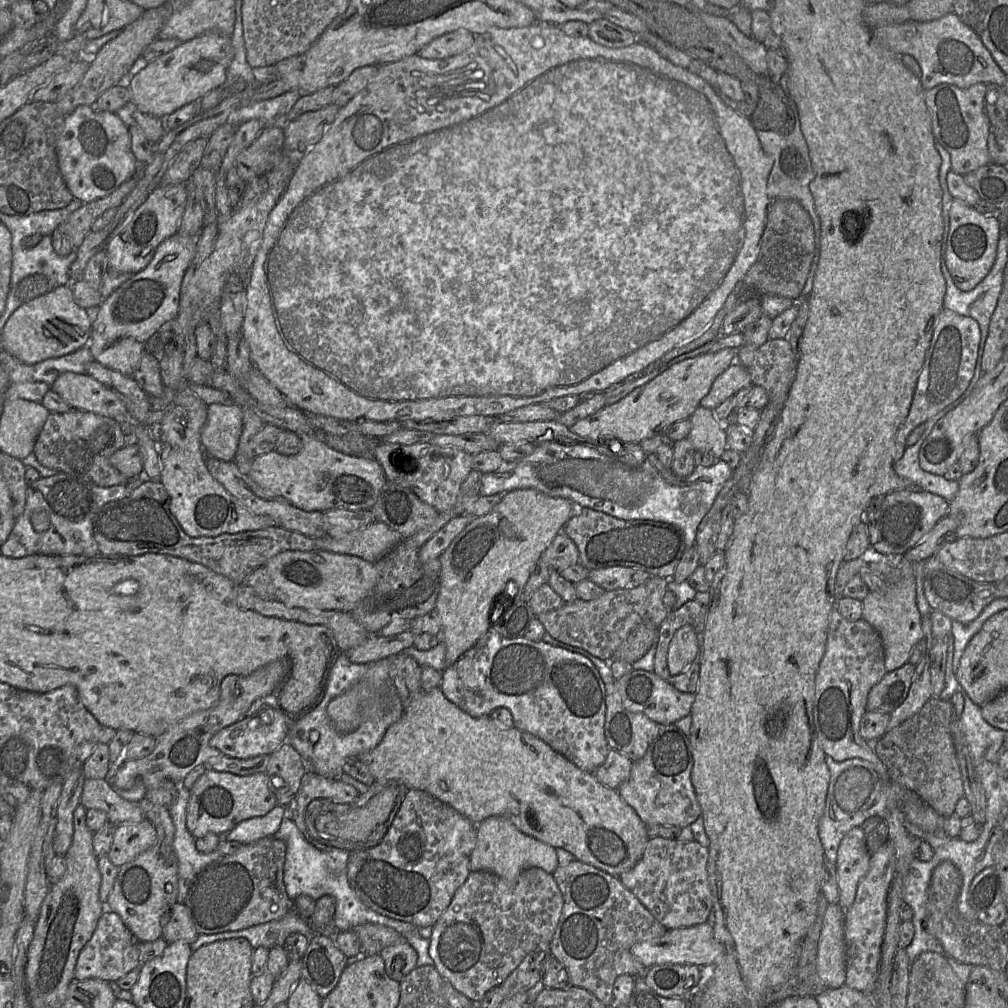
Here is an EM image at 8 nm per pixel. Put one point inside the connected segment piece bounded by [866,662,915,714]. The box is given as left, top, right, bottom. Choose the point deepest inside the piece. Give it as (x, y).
(889, 693)

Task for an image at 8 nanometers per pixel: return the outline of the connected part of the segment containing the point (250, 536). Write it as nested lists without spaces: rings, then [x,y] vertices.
[[[130,480],[130,492],[120,500],[107,503],[97,514],[93,523],[93,537],[98,545],[98,554],[104,556],[138,556],[147,553],[165,554],[184,558],[199,563],[210,570],[229,578],[235,585],[245,583],[247,576],[255,569],[264,566],[275,555],[288,550],[312,551],[317,549],[318,537],[305,536],[299,532],[272,526],[260,530],[224,533],[216,537],[191,537],[182,529],[181,525],[169,508],[170,497],[165,487],[159,481]]]

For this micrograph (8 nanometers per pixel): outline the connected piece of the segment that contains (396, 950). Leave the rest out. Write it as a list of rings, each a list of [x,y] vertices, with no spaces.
[[[405,938],[384,948],[379,955],[384,960],[388,977],[398,983],[417,967],[418,955]]]

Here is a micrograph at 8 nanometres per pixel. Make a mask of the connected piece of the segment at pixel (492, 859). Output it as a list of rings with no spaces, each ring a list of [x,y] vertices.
[[[489,817],[476,827],[477,841],[470,856],[470,872],[491,872],[509,883],[513,883],[524,869],[541,868],[547,873],[553,874],[559,866],[554,847],[522,833],[504,817]]]

